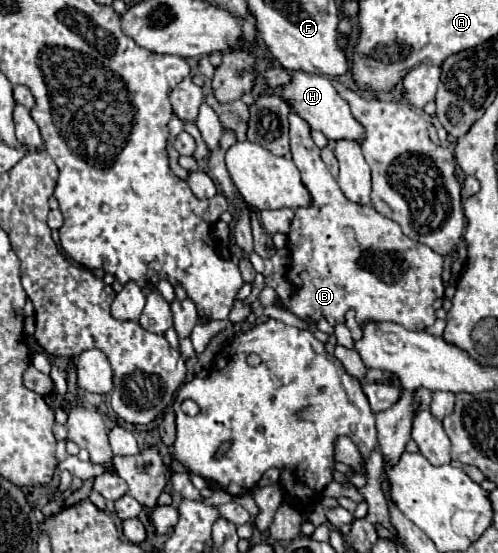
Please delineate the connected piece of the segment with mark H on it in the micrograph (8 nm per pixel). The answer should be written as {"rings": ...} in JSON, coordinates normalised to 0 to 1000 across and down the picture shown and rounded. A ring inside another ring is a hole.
{"rings":[[[586,128],[586,146],[578,154],[570,154],[566,179],[606,215],[614,215],[631,237],[647,237],[663,255],[699,251],[699,255],[719,255],[723,259],[731,251],[731,226],[719,215],[711,215],[711,208],[703,204],[699,186],[691,179],[683,179],[683,168],[675,165],[667,143],[659,143],[651,136]]]}

